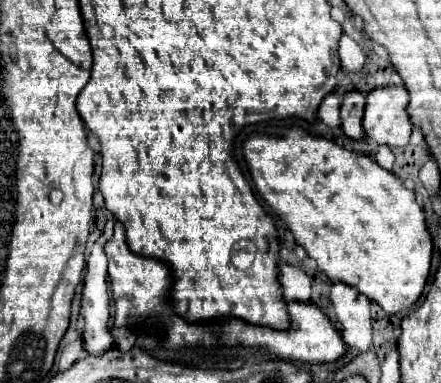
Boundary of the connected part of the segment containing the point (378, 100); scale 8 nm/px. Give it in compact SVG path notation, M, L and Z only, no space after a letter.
M403 85L377 87L367 93L363 115L365 137L375 141L377 145L405 147L413 129L407 105L409 93Z

